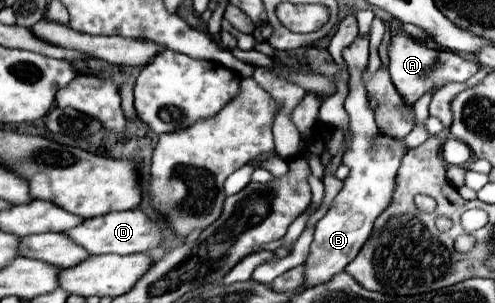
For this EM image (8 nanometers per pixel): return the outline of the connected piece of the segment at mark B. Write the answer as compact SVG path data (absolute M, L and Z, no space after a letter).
M356 38L350 46L342 50L342 58L350 68L350 92L344 102L346 112L350 114L352 144L344 152L342 162L350 168L350 176L344 180L342 192L334 198L326 216L316 224L314 240L310 245L310 256L306 260L306 286L316 286L328 282L334 274L342 272L350 260L356 258L364 242L370 238L374 220L382 210L392 202L396 174L400 162L406 154L406 148L400 140L382 134L374 122L374 112L368 106L366 90L362 86L362 70L368 64L368 38Z

